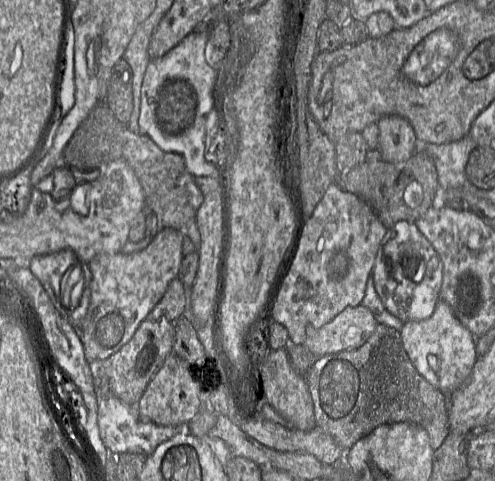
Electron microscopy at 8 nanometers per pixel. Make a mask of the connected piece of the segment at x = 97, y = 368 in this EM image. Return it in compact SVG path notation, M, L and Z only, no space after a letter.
M92 361L89 363L93 375L95 391L98 400L98 426L100 437L105 447L111 453L142 453L151 455L158 445L170 440L180 428L162 426L155 423L143 423L140 421L138 404L127 405L118 399L109 388L104 361Z

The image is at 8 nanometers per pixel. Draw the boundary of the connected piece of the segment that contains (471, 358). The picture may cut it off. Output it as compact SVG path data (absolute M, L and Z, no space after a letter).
M442 298L429 318L404 323L400 335L403 346L419 374L446 396L464 383L478 358L476 337L463 326Z

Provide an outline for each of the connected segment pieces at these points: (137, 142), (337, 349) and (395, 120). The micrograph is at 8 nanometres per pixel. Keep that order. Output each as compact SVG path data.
M98 103L75 130L63 150L63 157L82 171L100 171L110 162L126 161L133 169L145 195L146 209L159 219L161 227L180 230L196 222L204 194L187 170L182 155L161 150L149 136L131 132L118 121L107 103Z
M364 305L347 307L308 337L303 345L315 358L352 350L369 339L377 324Z
M388 115L376 124L379 129L378 149L383 161L397 163L413 156L418 139L408 120L398 115Z

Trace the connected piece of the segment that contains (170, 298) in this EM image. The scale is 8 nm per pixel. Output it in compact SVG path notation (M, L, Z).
M176 277L173 279L161 300L154 306L146 319L166 319L175 321L185 312L186 294L183 282Z

